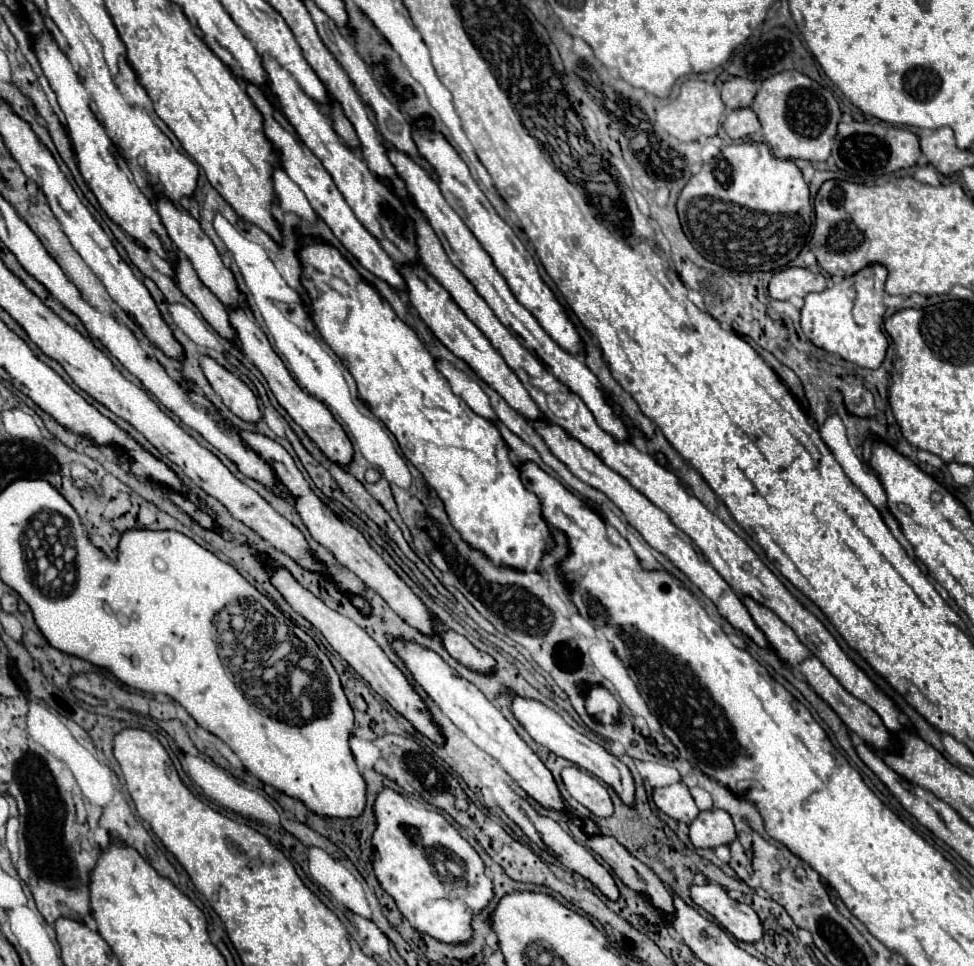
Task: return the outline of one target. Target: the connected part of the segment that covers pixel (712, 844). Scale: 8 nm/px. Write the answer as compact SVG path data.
M707 810L689 824L689 840L695 848L717 848L735 840L735 826L725 810Z

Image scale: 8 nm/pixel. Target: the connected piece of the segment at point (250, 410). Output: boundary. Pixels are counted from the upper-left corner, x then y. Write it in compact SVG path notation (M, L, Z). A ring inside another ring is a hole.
M201 354L199 366L205 378L209 380L211 388L221 396L223 404L233 414L237 414L245 422L257 422L261 418L261 412L257 408L257 398L245 382L241 382L233 372L229 372L225 366L221 366L211 356Z

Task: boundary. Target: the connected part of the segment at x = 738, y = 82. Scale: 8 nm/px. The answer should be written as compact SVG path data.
M729 78L721 90L721 98L723 98L725 106L731 110L749 108L753 104L755 94L757 94L755 84L745 78Z

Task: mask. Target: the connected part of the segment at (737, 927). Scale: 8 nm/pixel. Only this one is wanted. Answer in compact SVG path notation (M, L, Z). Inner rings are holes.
M707 882L703 886L691 886L691 900L705 908L717 922L729 930L741 942L757 942L763 938L761 920L755 910L743 902L731 900L723 886L715 882Z

